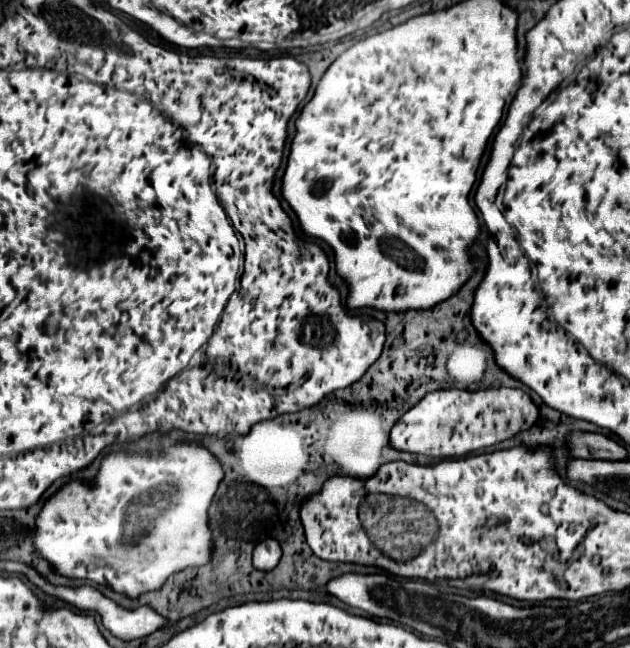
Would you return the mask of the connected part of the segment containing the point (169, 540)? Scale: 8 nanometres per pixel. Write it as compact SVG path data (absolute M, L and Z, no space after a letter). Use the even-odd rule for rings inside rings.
M176 443L160 455L110 453L92 485L72 481L44 503L36 519L36 549L60 575L92 579L128 597L160 589L174 571L208 563L212 533L206 511L220 477L216 457L196 443ZM152 491L162 493L168 507L156 517L150 533L128 545L122 541L124 517L132 505L144 497L148 501Z

